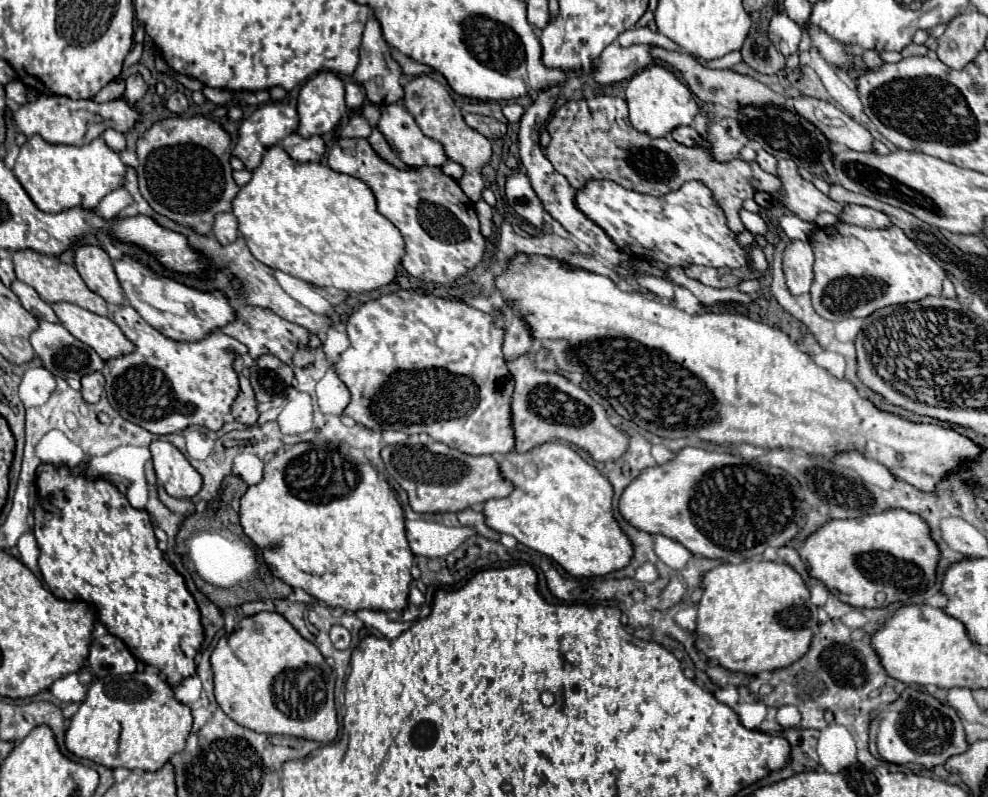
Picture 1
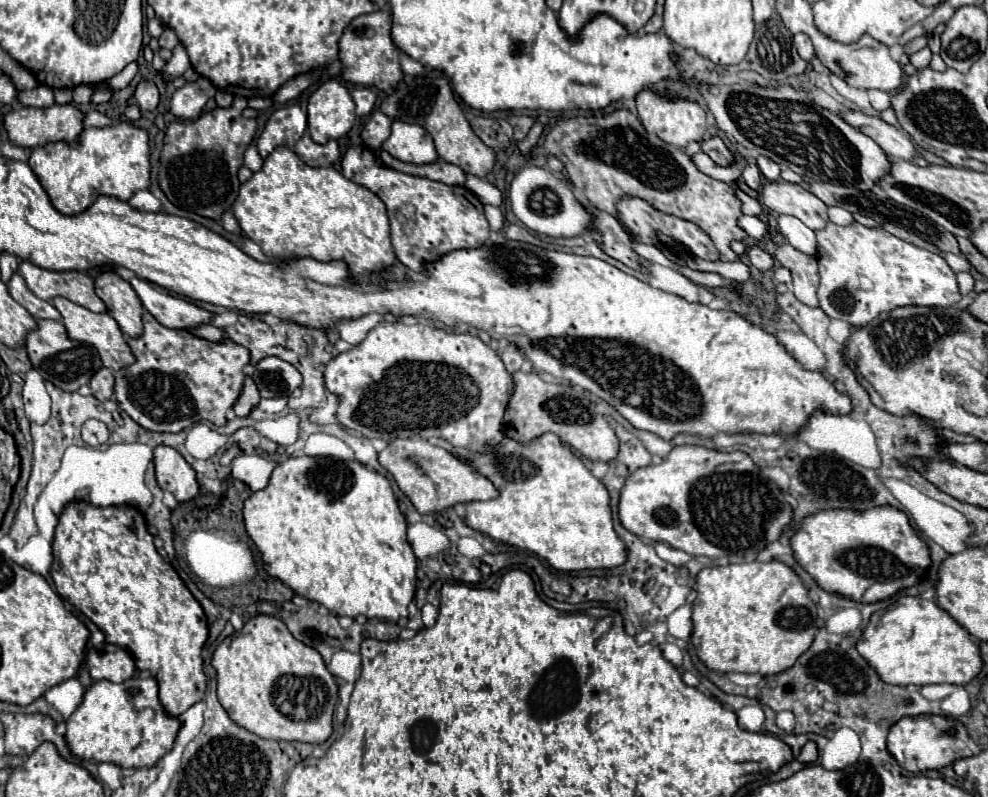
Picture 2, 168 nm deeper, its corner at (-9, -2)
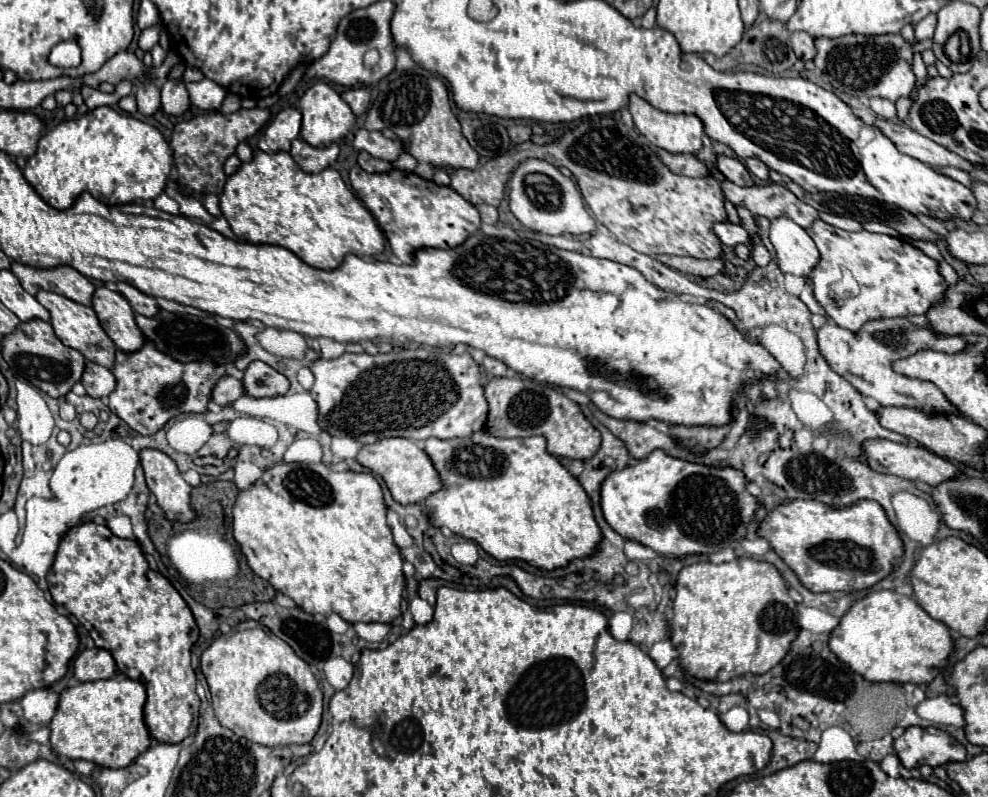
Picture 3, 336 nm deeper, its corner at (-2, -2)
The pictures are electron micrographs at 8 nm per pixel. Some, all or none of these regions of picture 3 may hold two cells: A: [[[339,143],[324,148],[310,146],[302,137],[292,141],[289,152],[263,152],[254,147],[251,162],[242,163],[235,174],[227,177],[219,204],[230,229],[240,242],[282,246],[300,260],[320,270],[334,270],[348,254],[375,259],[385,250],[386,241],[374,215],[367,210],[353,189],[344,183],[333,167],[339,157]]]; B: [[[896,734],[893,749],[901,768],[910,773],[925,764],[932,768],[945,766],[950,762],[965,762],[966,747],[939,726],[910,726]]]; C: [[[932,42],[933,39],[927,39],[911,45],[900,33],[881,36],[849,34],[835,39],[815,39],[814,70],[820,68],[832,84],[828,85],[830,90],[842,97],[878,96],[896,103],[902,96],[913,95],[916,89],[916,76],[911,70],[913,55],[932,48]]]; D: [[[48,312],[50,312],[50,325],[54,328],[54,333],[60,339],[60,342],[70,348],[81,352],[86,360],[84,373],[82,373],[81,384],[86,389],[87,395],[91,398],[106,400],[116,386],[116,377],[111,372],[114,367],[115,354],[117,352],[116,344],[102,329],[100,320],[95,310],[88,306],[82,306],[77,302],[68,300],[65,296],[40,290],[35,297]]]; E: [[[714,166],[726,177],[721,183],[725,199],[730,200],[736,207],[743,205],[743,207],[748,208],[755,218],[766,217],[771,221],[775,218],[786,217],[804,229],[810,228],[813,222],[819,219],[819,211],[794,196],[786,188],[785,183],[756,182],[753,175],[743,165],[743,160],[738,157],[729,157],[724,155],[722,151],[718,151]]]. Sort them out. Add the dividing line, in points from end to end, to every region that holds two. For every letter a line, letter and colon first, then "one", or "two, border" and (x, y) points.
A: two, border (289, 152), (291, 158), (305, 171), (316, 172), (328, 166), (332, 167)
B: one
C: one
D: two, border (86, 361), (94, 361), (110, 369)
E: two, border (726, 179), (741, 186), (756, 183)

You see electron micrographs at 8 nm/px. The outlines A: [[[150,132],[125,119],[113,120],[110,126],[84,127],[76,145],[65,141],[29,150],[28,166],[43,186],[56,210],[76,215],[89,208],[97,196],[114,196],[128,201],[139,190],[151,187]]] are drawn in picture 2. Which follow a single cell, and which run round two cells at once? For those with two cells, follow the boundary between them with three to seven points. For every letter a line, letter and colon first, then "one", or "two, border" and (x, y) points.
A: one

